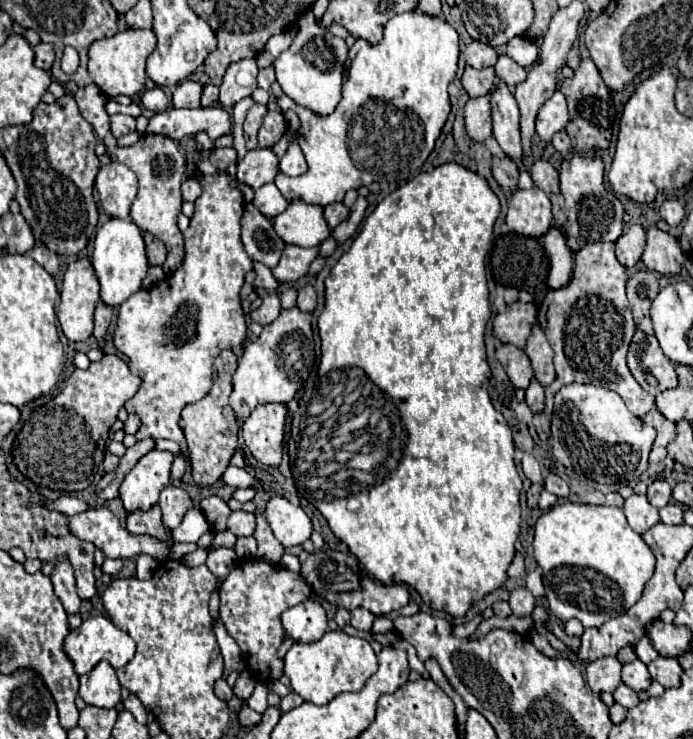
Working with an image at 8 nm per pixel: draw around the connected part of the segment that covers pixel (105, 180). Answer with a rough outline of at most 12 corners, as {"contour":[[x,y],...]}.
{"contour":[[110,161],[96,191],[110,217],[126,219],[138,191],[128,165]]}

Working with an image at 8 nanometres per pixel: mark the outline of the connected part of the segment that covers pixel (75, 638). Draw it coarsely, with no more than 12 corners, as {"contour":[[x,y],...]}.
{"contour":[[110,619],[82,621],[64,641],[76,673],[100,661],[114,669],[136,645]]}

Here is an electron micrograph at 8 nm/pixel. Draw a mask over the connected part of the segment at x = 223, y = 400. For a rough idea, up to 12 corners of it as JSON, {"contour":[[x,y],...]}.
{"contour":[[236,355],[214,361],[212,391],[180,427],[198,485],[218,481],[238,447],[228,401]]}

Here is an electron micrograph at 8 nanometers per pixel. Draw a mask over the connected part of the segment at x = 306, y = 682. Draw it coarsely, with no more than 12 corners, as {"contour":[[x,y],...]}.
{"contour":[[328,631],[284,657],[314,705],[358,693],[376,673],[366,639]]}

